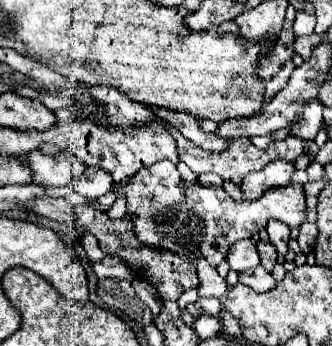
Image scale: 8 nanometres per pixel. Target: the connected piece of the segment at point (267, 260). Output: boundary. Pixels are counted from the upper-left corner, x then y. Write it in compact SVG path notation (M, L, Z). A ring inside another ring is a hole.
M258 241L258 251L260 251L262 267L266 271L272 271L272 267L276 265L276 249L274 249L274 245L268 243L268 241Z

